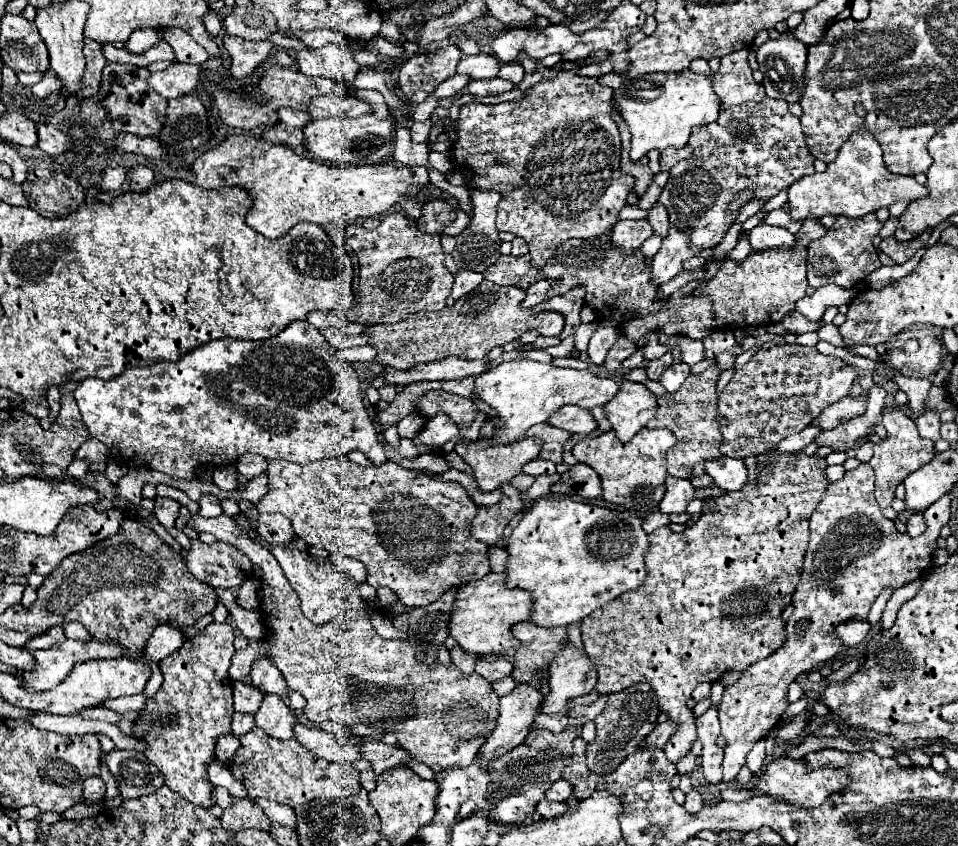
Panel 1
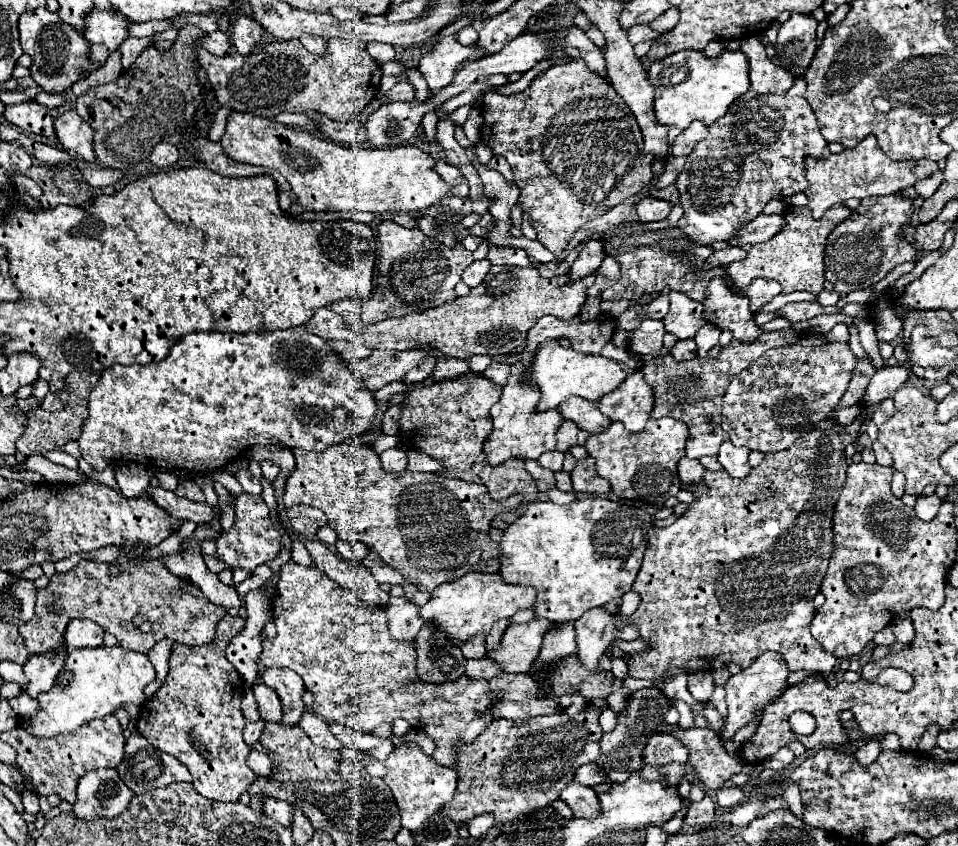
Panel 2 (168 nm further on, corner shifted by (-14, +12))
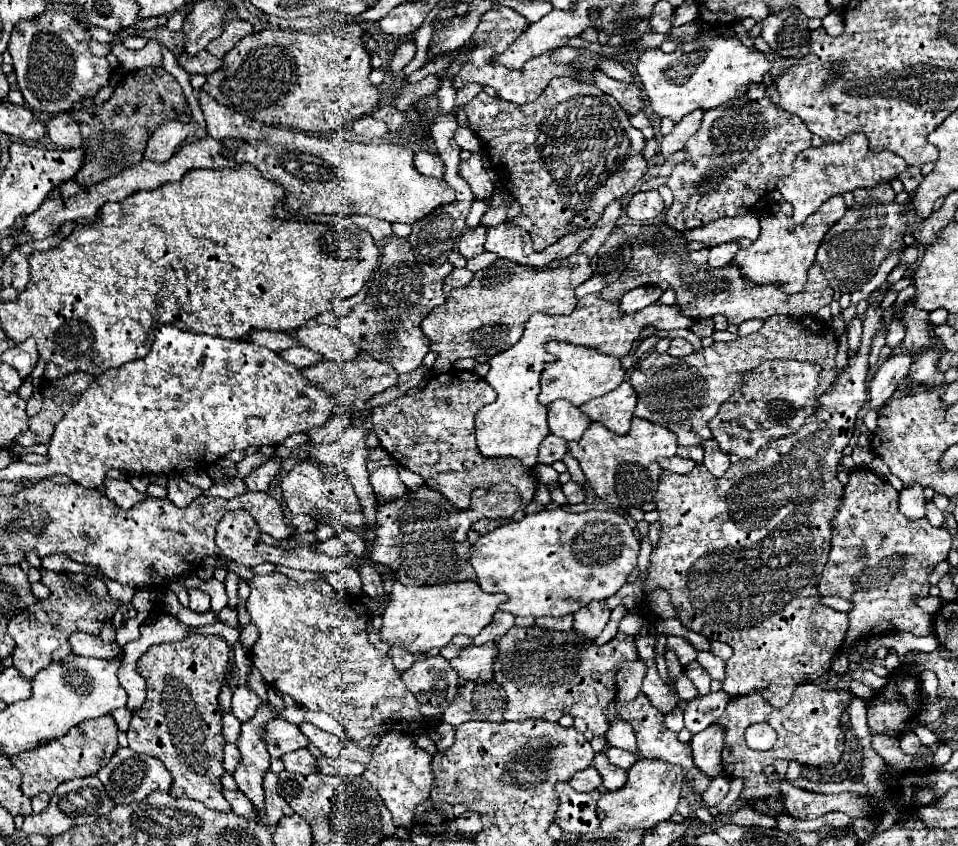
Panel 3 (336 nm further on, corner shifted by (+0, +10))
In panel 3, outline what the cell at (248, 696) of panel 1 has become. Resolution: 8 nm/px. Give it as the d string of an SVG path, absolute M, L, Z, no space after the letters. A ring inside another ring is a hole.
M232 712L224 714L224 718L222 718L222 734L224 734L226 742L232 742L232 744L240 736L240 722L236 716L232 716Z

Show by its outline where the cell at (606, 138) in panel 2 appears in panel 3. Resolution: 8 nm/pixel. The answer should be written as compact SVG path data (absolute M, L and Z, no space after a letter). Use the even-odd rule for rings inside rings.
M554 78L538 100L528 102L528 104L522 104L522 106L520 106L520 104L506 102L506 100L502 100L502 98L492 98L492 96L488 96L486 92L480 92L476 98L472 98L472 100L464 106L464 112L466 112L466 116L468 116L470 128L472 128L474 134L482 140L484 152L488 154L488 158L490 158L490 162L492 162L492 168L494 168L494 172L496 172L496 176L498 176L502 188L504 188L512 198L516 198L516 200L520 202L520 206L522 206L522 212L512 220L512 224L514 224L514 226L520 226L522 230L526 230L526 232L534 238L534 242L542 244L542 250L544 250L546 246L558 242L562 236L566 236L566 234L570 234L570 232L576 232L576 230L584 230L584 228L594 226L594 224L602 218L604 208L606 208L610 202L614 202L616 198L622 198L628 190L632 190L632 188L644 178L644 174L646 174L646 160L644 160L644 156L642 156L642 148L644 148L644 144L646 144L644 136L640 134L640 130L636 130L636 128L630 124L630 118L628 118L628 114L622 110L622 106L620 106L612 96L604 94L600 88L596 88L596 86L592 86L592 84L582 84L582 82L574 80L574 78Z

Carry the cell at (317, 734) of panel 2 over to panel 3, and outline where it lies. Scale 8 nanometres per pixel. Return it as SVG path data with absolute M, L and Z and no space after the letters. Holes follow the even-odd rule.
M278 718L268 720L264 724L262 738L264 738L266 748L268 748L272 758L280 758L286 752L300 750L300 748L306 748L310 744L308 738L304 738L304 734L298 730L296 724L290 724L290 722L278 720Z

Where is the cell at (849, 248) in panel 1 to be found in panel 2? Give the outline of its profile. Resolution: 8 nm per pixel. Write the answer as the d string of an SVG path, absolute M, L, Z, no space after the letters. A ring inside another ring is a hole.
M900 194L864 198L860 206L850 214L848 220L838 224L826 244L826 280L834 284L834 290L848 294L852 290L862 290L880 282L892 268L902 262L914 262L916 248L906 240L900 240L900 228L912 218L912 200Z

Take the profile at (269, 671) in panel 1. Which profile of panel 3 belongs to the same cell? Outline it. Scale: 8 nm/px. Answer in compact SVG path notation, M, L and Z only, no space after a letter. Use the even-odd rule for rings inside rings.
M262 704L258 714L242 724L242 734L236 742L242 760L236 766L234 772L234 780L238 790L254 804L256 808L256 822L268 826L266 822L266 812L264 812L264 788L262 788L262 778L266 774L266 770L270 768L270 754L264 746L264 740L260 738L260 730L264 726L264 722L276 718L278 710L272 708L270 704Z

